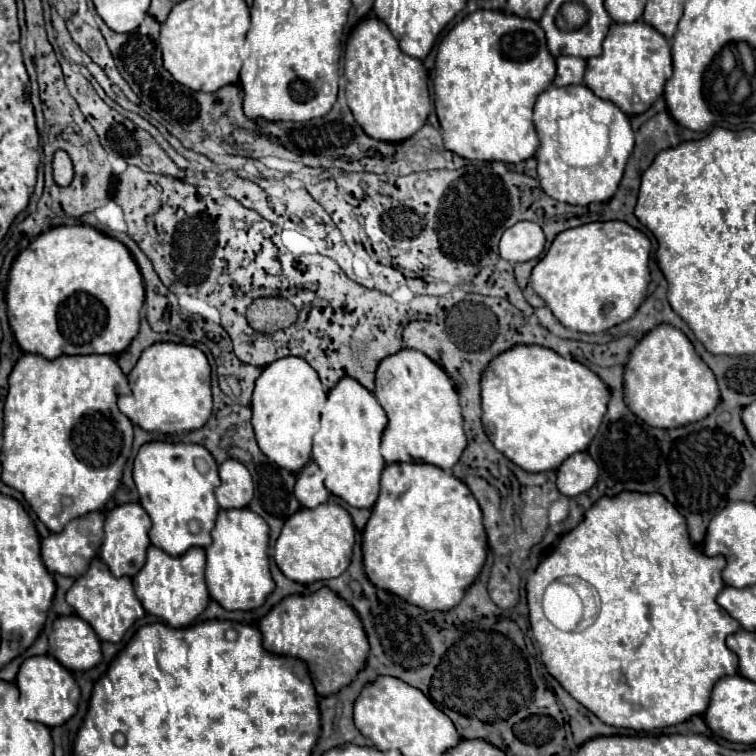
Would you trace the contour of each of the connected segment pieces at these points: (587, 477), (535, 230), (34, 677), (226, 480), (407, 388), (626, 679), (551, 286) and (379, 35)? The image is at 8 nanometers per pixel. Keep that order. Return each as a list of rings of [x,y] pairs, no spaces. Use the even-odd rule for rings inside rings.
[[[577,453],[565,459],[557,469],[557,489],[567,497],[577,497],[597,483],[597,463],[589,453]]]
[[[519,221],[513,227],[509,227],[501,241],[499,241],[499,253],[505,261],[519,263],[519,261],[531,261],[537,259],[545,249],[545,235],[537,223]]]
[[[41,655],[41,657],[29,657],[21,663],[21,669],[15,679],[19,691],[21,691],[21,707],[23,707],[23,717],[29,721],[43,723],[47,727],[59,727],[67,719],[71,719],[77,711],[77,703],[81,697],[81,691],[73,679],[73,675],[57,663],[51,655]]]
[[[227,459],[219,467],[221,487],[217,487],[217,503],[221,509],[241,509],[253,499],[253,481],[247,467],[237,459]]]
[[[403,349],[379,363],[375,385],[375,397],[389,417],[381,439],[383,459],[387,463],[429,463],[439,469],[451,469],[467,441],[459,397],[447,373],[421,351]]]
[[[621,493],[617,497],[601,497],[587,513],[585,519],[567,535],[563,535],[557,543],[557,547],[539,563],[539,567],[527,577],[527,601],[529,601],[529,619],[531,619],[531,627],[533,627],[533,635],[539,643],[541,649],[541,659],[547,667],[547,671],[563,685],[563,689],[567,693],[571,693],[571,697],[575,697],[583,707],[587,707],[589,711],[593,711],[603,723],[613,725],[613,727],[625,727],[625,729],[633,729],[633,731],[651,731],[651,729],[661,729],[661,727],[671,727],[671,725],[679,725],[683,721],[687,721],[693,715],[703,715],[705,707],[709,705],[709,695],[713,689],[713,683],[717,683],[717,679],[725,677],[725,675],[735,675],[737,673],[737,655],[733,651],[727,649],[725,645],[725,637],[739,631],[739,623],[717,605],[717,595],[721,593],[723,587],[723,573],[725,567],[725,557],[717,555],[717,557],[707,557],[703,555],[701,549],[693,547],[693,543],[689,541],[689,533],[687,533],[687,525],[685,519],[679,515],[679,511],[659,493],[651,493],[651,495],[643,495],[643,493]],[[551,581],[561,581],[569,587],[575,589],[575,593],[581,599],[581,621],[575,625],[573,631],[579,633],[567,633],[563,629],[557,629],[555,625],[551,625],[549,619],[545,619],[545,613],[541,609],[541,599],[543,599],[543,591]]]
[[[623,221],[579,225],[555,237],[547,255],[535,265],[531,273],[531,287],[547,303],[563,327],[581,333],[601,333],[631,319],[645,299],[645,291],[650,282],[650,251],[650,240]]]
[[[365,17],[351,33],[340,58],[340,87],[345,87],[347,105],[361,129],[377,139],[399,143],[417,133],[425,123],[433,104],[429,99],[427,71],[415,57],[399,49],[397,39],[377,17]]]

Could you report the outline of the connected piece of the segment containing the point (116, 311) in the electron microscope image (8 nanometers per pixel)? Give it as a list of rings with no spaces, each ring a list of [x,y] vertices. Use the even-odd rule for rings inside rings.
[[[61,225],[61,227],[53,227],[45,233],[41,233],[37,239],[33,239],[29,243],[29,247],[25,251],[21,251],[21,255],[15,259],[11,271],[9,271],[9,285],[7,285],[7,315],[9,315],[9,325],[13,329],[13,335],[19,343],[19,347],[25,353],[35,353],[41,355],[45,359],[57,359],[61,355],[111,355],[117,357],[119,353],[123,353],[129,343],[133,341],[133,337],[139,331],[139,313],[143,307],[143,279],[139,273],[137,263],[133,261],[133,257],[129,255],[127,247],[123,243],[117,243],[117,239],[103,235],[101,231],[97,231],[95,227],[85,227],[85,225]]]

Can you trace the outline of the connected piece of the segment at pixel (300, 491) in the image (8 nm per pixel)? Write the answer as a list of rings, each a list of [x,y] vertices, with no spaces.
[[[309,461],[307,467],[301,473],[297,473],[295,495],[299,503],[307,509],[313,509],[329,499],[329,491],[323,485],[323,473],[313,461]]]

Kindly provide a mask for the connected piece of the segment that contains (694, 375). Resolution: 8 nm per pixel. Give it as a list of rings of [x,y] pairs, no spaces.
[[[657,325],[635,345],[625,365],[625,403],[647,425],[659,429],[675,429],[705,419],[719,403],[719,389],[713,371],[695,353],[685,333],[671,325]]]

